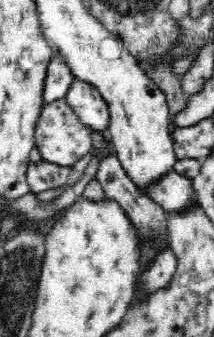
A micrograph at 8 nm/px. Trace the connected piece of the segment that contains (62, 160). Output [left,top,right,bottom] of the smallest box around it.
[34,100,93,168]

